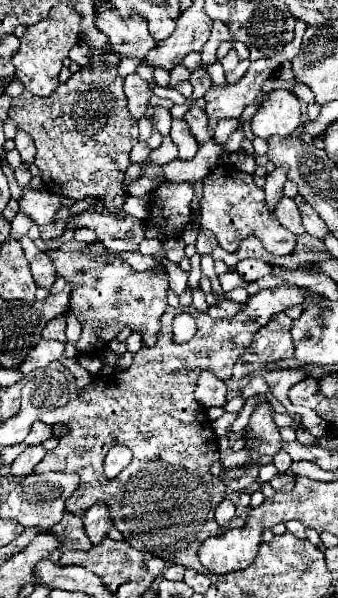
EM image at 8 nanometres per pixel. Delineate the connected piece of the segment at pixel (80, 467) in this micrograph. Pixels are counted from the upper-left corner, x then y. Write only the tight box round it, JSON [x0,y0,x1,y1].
[27,283,305,571]

